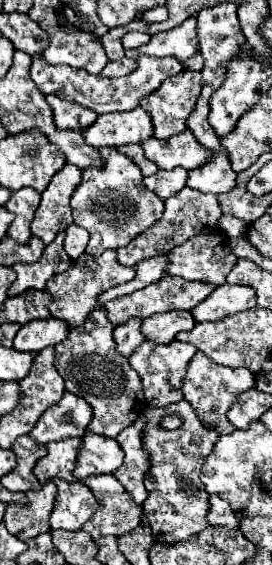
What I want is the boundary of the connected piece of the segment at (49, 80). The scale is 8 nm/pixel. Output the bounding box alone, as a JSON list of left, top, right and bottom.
[31,53,183,115]

